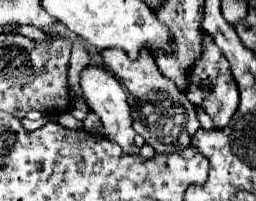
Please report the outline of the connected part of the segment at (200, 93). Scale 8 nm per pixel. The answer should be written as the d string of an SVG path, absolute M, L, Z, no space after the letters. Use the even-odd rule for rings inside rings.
M204 35L204 41L202 41L202 59L194 65L194 75L190 75L190 79L194 79L194 83L198 83L198 87L194 87L194 91L190 91L190 95L186 95L186 97L194 105L204 107L204 111L212 117L216 129L226 127L228 121L232 119L234 111L238 109L240 95L238 95L238 87L236 87L232 71L230 71L230 63L222 55L222 51L218 51L218 47L210 39L210 35Z

